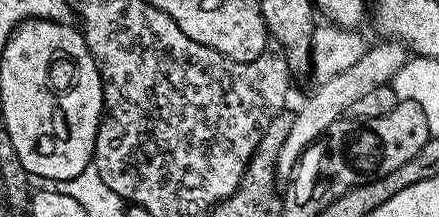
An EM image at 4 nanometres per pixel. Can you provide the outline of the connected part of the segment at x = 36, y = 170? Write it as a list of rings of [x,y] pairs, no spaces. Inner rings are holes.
[[[85,56],[82,57],[82,62],[79,60],[69,60],[69,68],[67,68],[67,82],[75,82],[77,84],[77,80],[81,78],[81,86],[77,86],[77,88],[81,88],[81,108],[69,108],[69,128],[71,128],[71,132],[69,132],[69,148],[65,148],[65,152],[61,152],[61,154],[55,154],[55,156],[41,156],[41,154],[18,154],[19,160],[22,161],[23,168],[32,176],[34,179],[37,178],[50,178],[53,184],[62,182],[63,180],[71,180],[75,176],[79,176],[84,170],[86,170],[89,165],[91,165],[93,161],[93,149],[95,148],[95,136],[97,135],[97,125],[101,122],[101,97],[103,96],[103,88],[101,87],[101,77],[99,76],[99,72],[97,71],[97,66],[93,62],[92,58]]]

